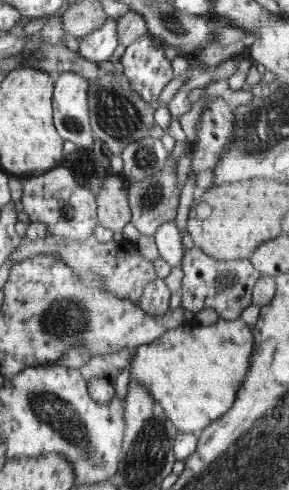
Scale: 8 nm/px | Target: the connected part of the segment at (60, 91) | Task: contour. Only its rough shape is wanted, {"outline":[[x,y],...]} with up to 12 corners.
{"outline":[[61,73],[53,88],[55,129],[63,142],[94,142],[90,79]]}

